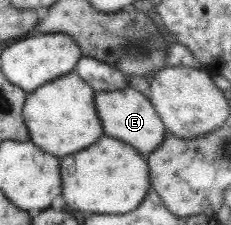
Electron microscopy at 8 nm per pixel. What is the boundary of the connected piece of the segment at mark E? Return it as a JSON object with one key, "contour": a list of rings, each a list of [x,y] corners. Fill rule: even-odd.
{"contour":[[[129,86],[115,91],[94,91],[93,104],[97,118],[101,122],[103,135],[130,145],[144,156],[151,153],[163,141],[165,126],[155,113],[146,93]]]}

